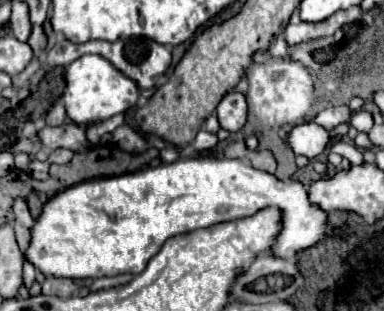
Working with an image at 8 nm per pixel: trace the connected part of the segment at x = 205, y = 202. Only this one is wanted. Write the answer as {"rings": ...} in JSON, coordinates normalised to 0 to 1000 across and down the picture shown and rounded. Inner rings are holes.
{"rings":[[[469,508],[448,527],[417,527],[406,540],[359,547],[313,566],[245,572],[182,598],[135,630],[89,707],[83,765],[63,810],[63,830],[104,868],[115,887],[151,894],[266,894],[302,881],[359,881],[380,862],[385,836],[411,817],[427,778],[458,752],[479,752],[510,733],[536,733],[583,707],[615,707],[672,682],[688,662],[724,662],[734,675],[734,746],[714,785],[714,817],[729,830],[766,830],[776,804],[818,791],[849,759],[849,682],[813,662],[797,637],[797,605],[781,585],[719,579],[719,566],[656,540],[641,514],[599,508]]]}

